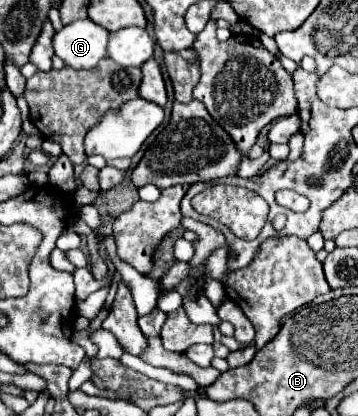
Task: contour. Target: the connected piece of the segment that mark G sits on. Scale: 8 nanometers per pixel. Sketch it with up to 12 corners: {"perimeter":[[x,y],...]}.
{"perimeter":[[89,18],[63,26],[53,50],[65,66],[91,70],[109,32]]}

